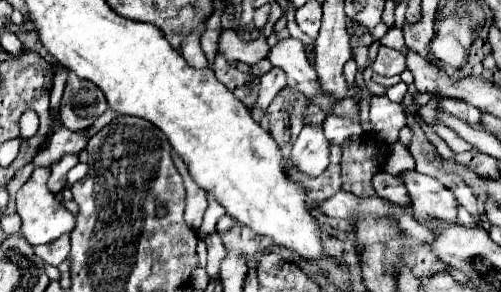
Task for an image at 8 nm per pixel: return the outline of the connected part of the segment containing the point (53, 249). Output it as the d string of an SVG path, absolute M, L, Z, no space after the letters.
M62 234L58 240L50 242L50 244L42 244L42 246L34 246L34 252L48 264L58 266L62 264L68 254L70 254L70 234Z

